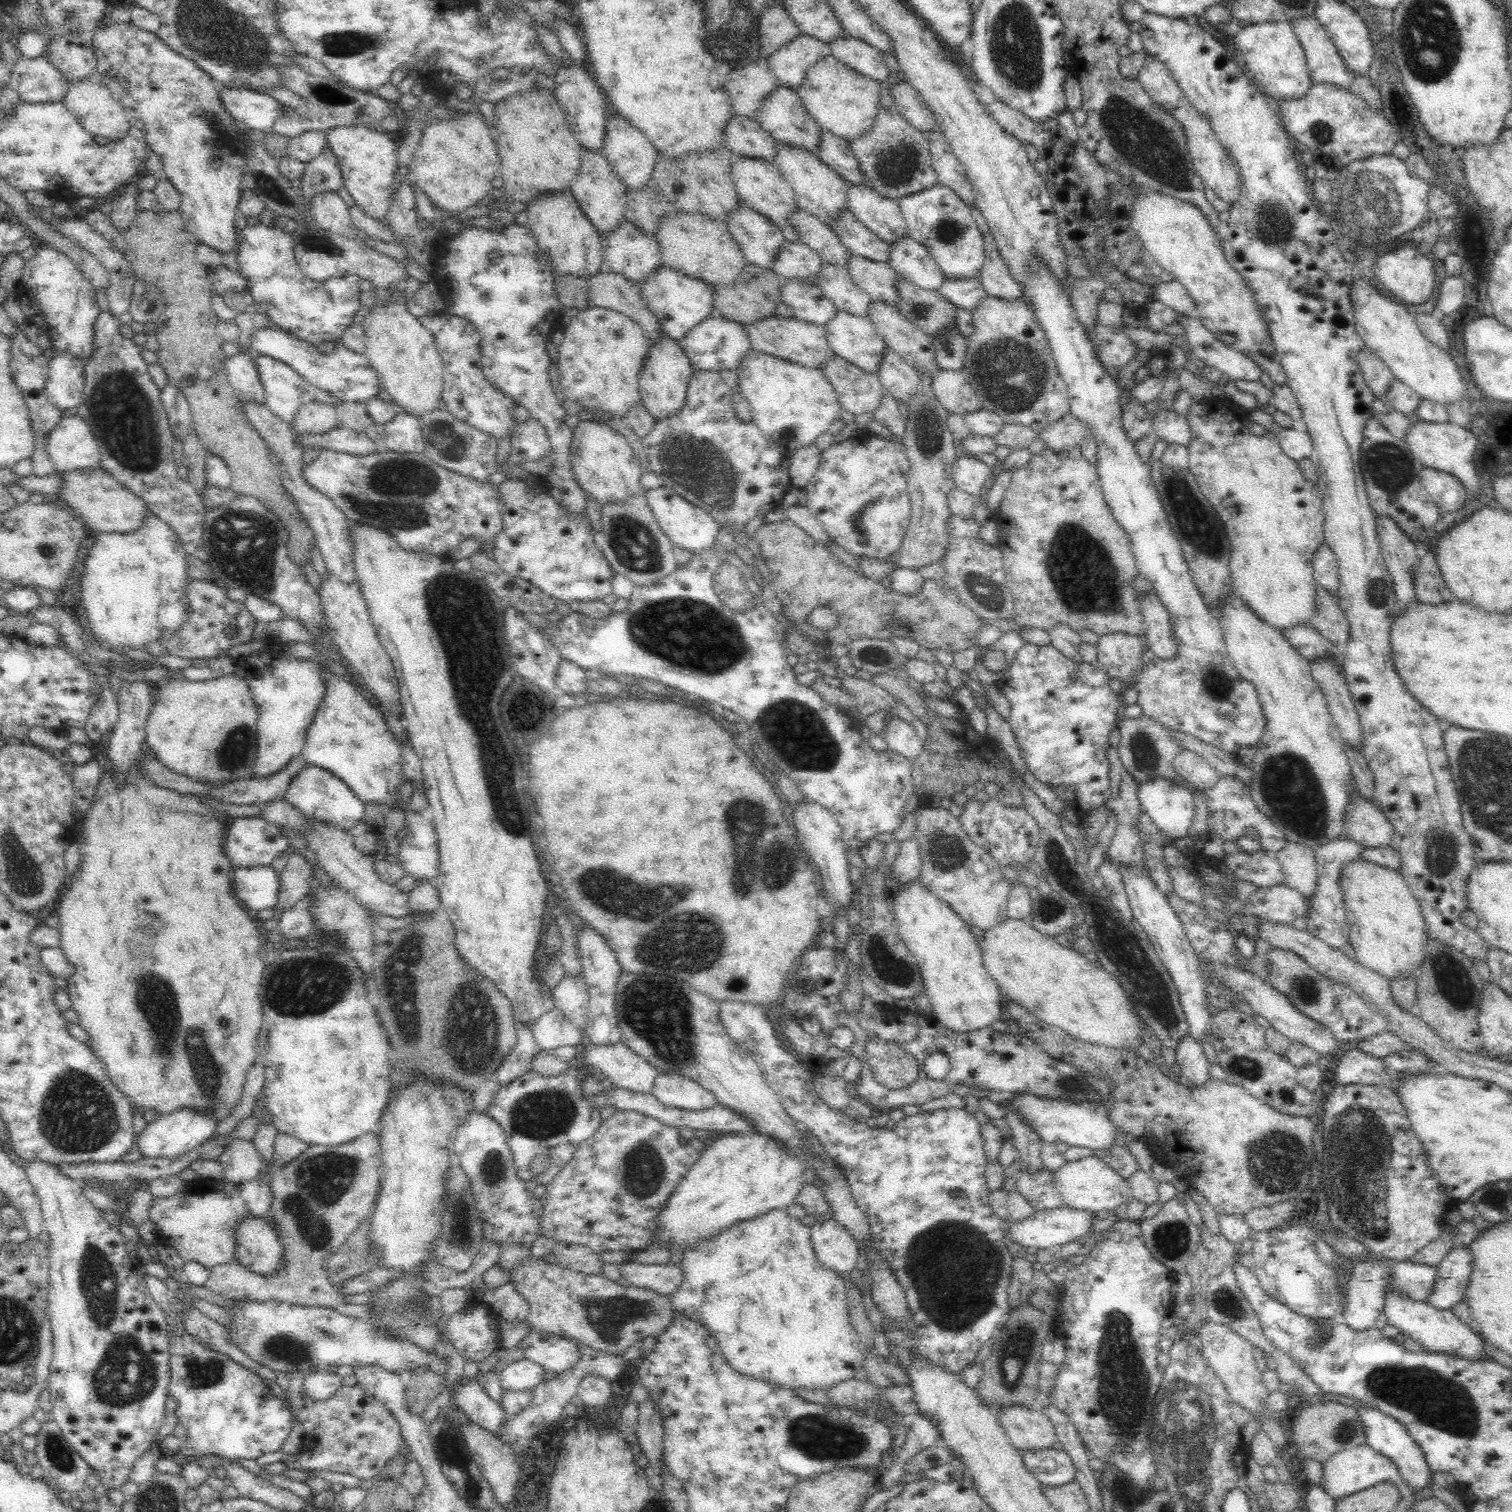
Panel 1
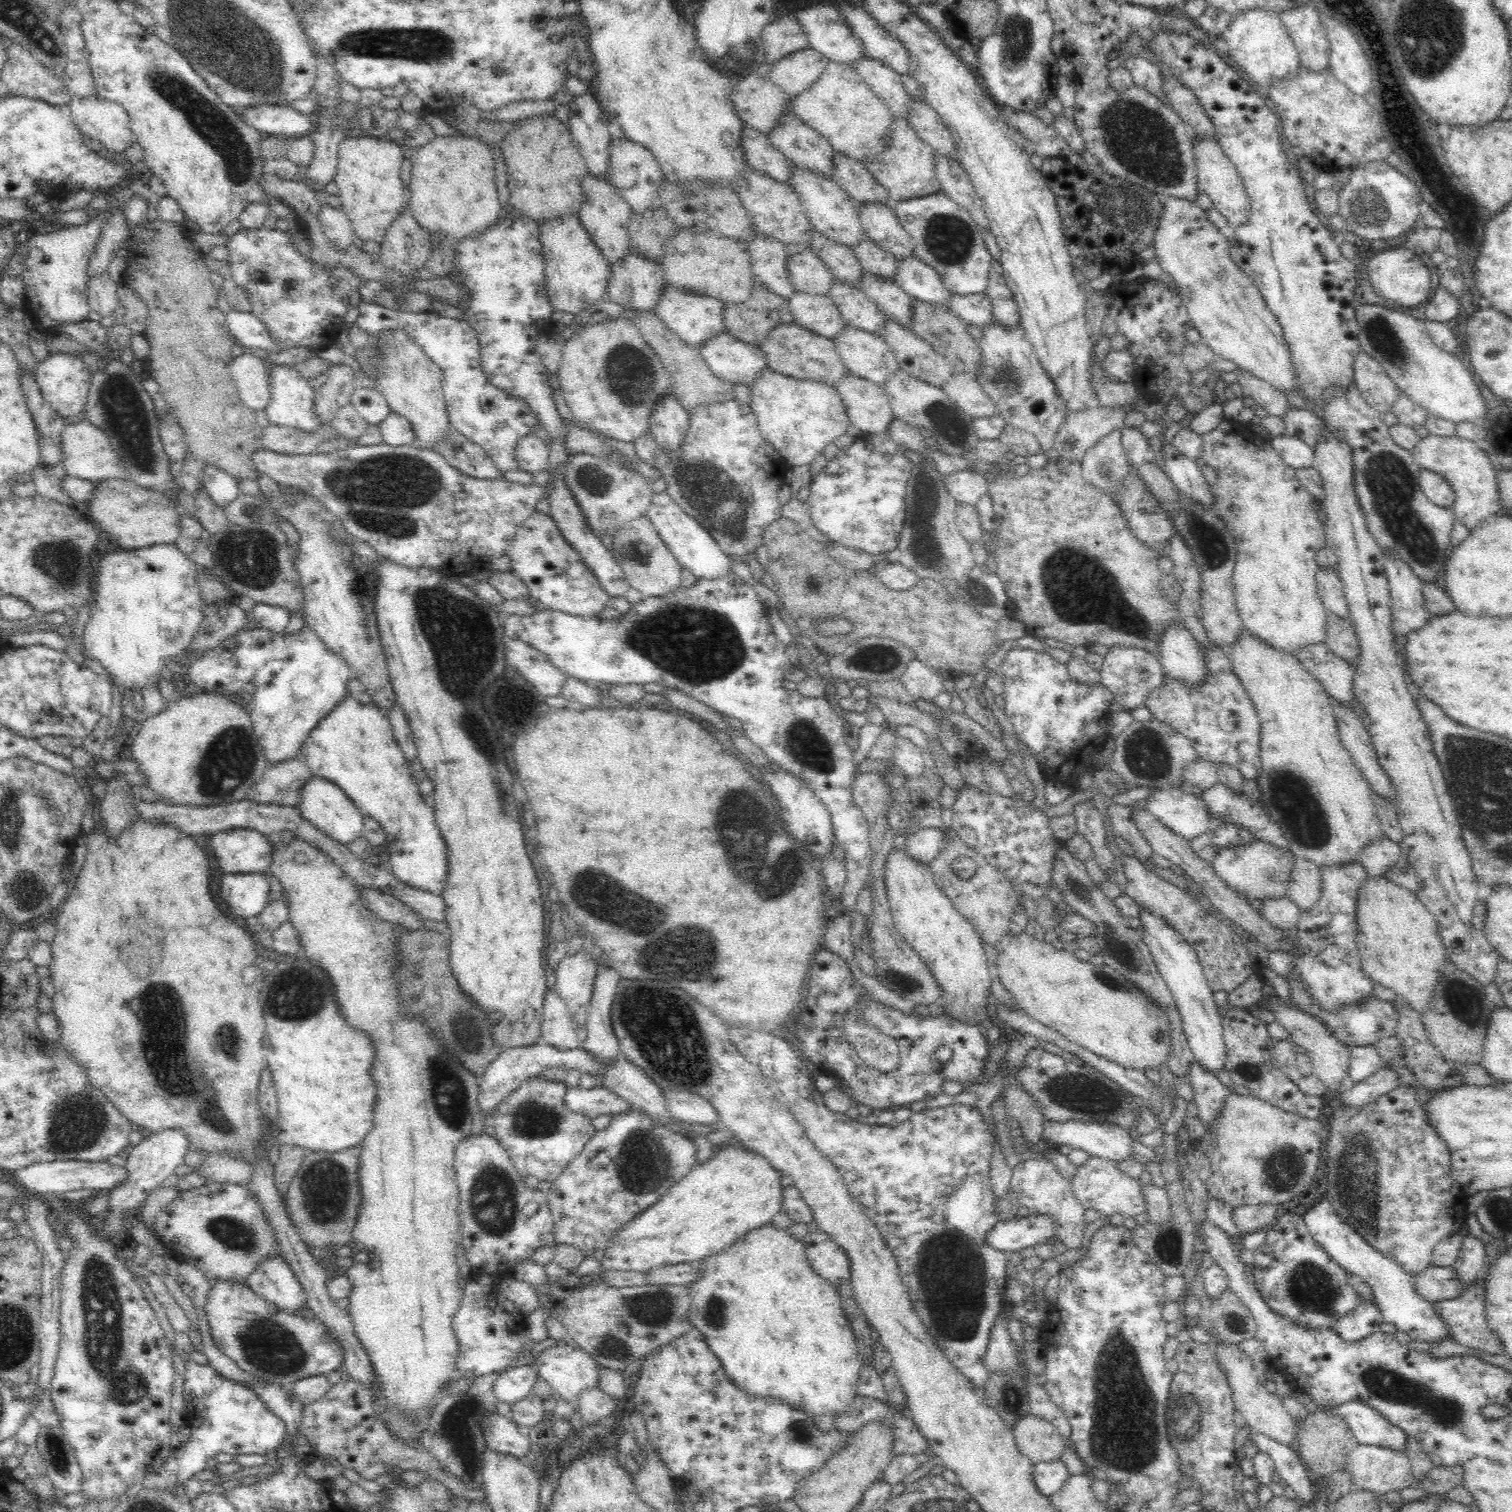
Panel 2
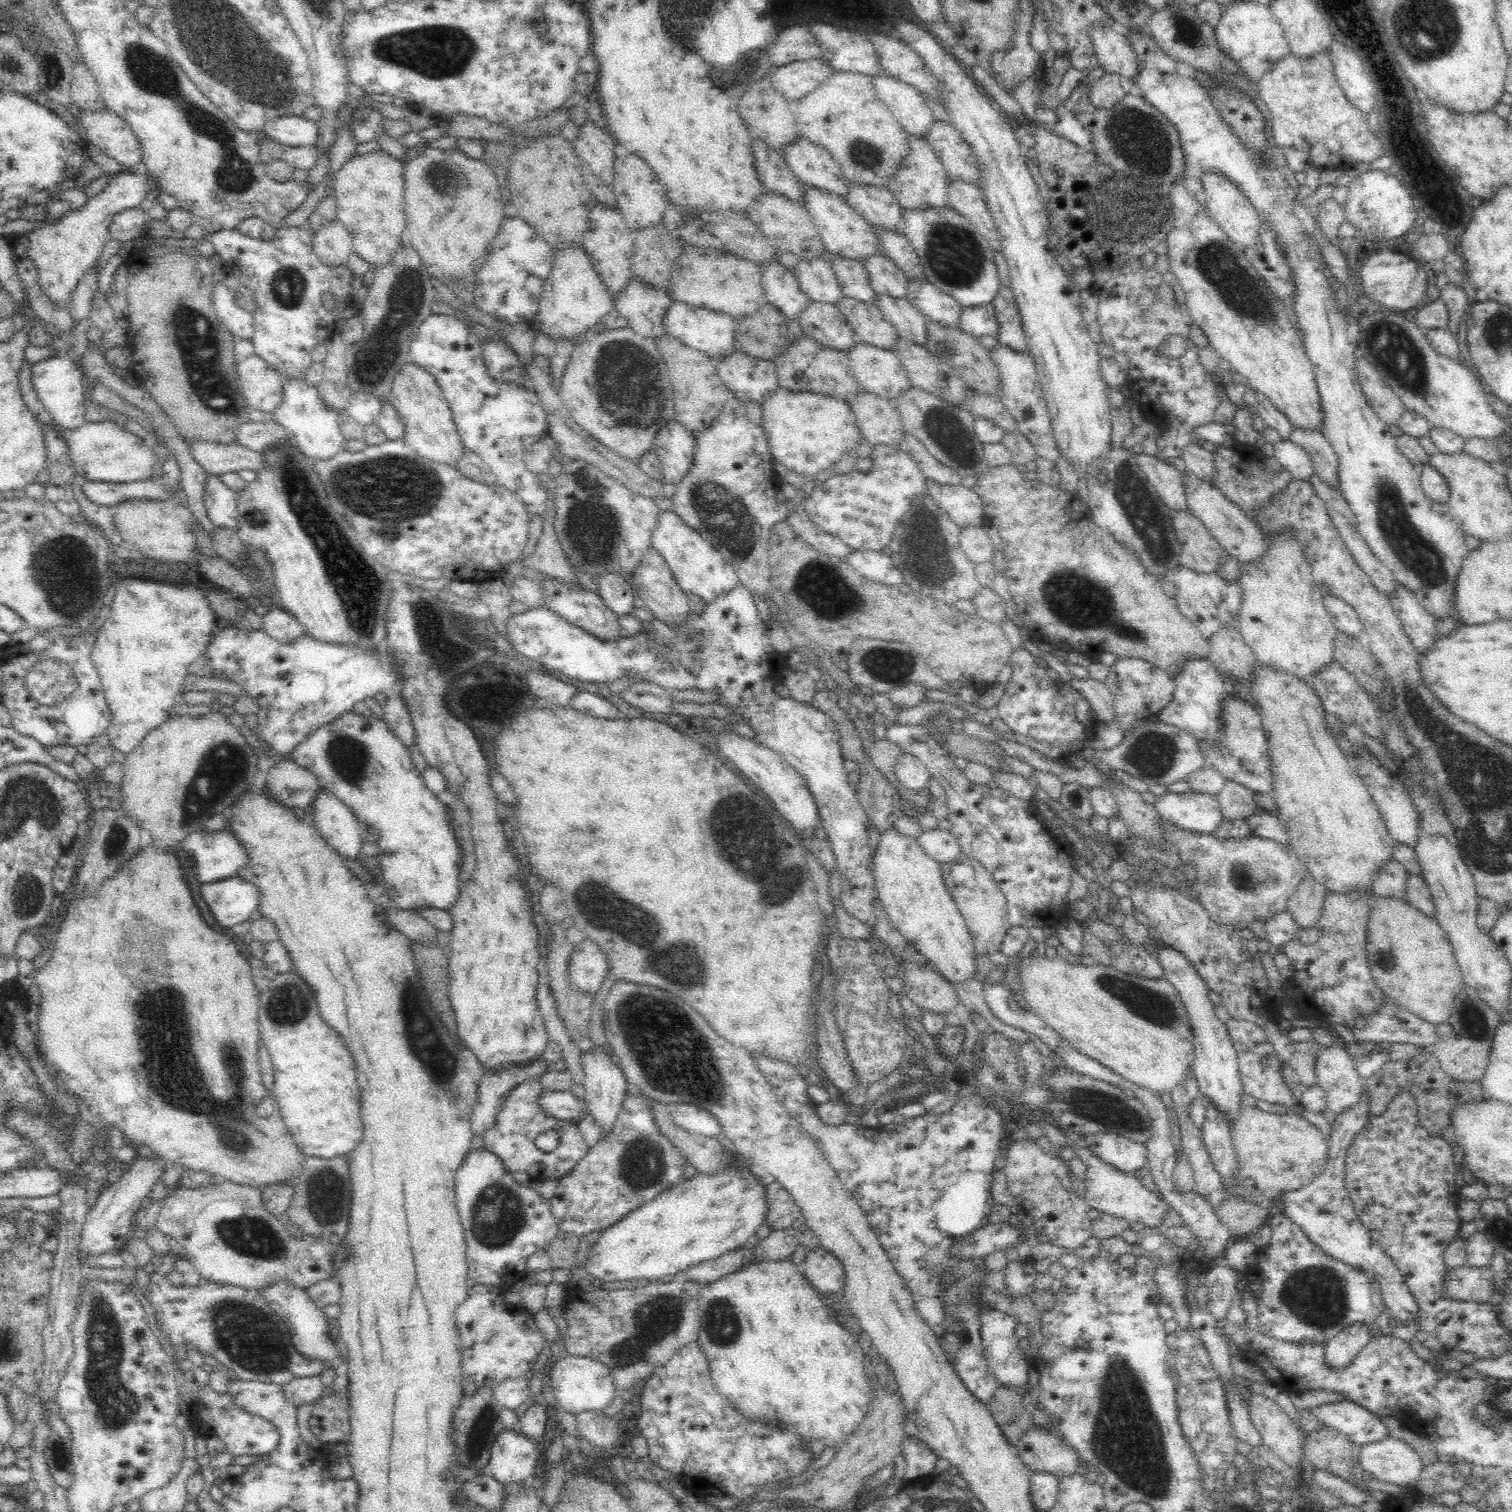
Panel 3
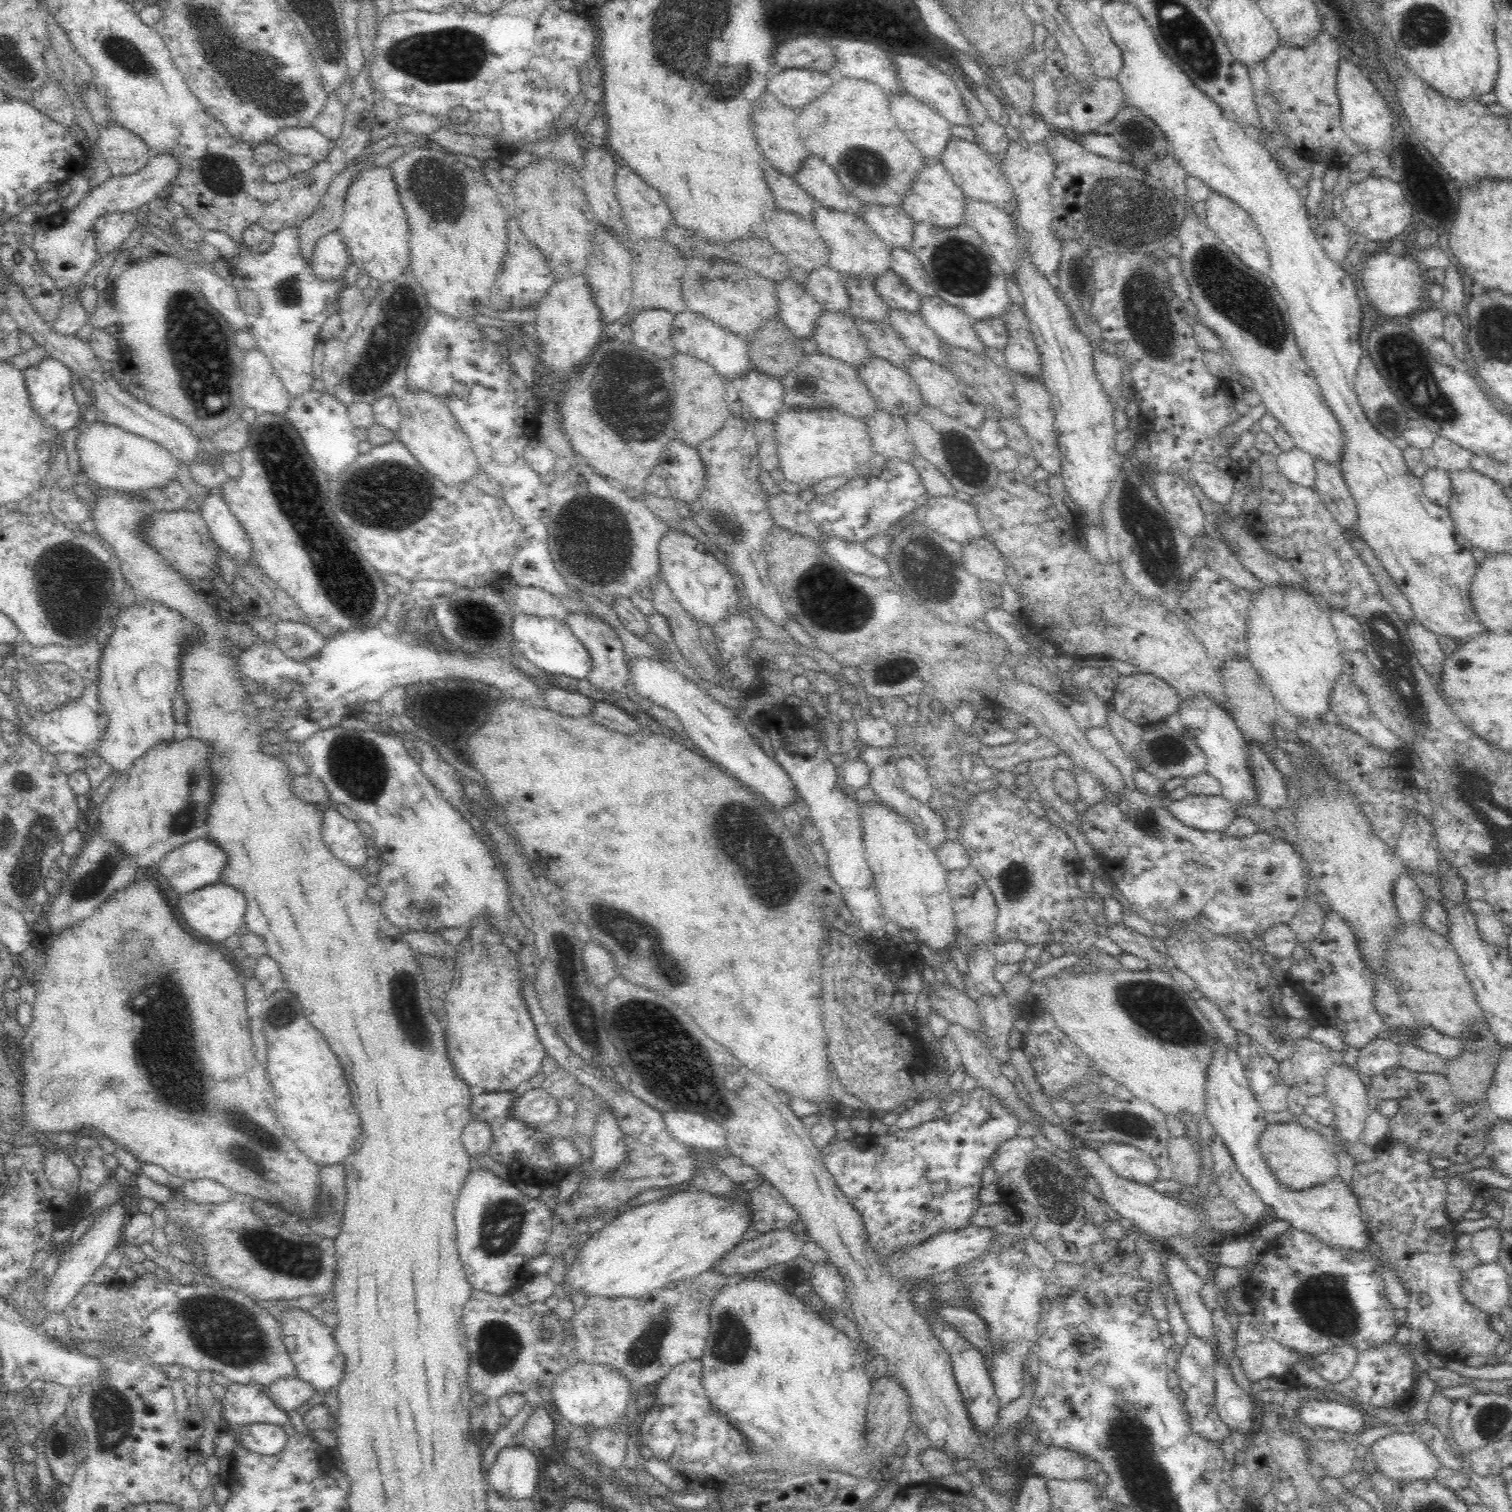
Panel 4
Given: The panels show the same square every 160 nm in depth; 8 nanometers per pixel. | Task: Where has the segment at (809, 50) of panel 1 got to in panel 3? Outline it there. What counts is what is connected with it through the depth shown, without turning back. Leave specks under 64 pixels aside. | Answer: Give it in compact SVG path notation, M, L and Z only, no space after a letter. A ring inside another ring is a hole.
M821 59L796 61L774 67L770 82L777 93L793 103L818 88L832 71Z

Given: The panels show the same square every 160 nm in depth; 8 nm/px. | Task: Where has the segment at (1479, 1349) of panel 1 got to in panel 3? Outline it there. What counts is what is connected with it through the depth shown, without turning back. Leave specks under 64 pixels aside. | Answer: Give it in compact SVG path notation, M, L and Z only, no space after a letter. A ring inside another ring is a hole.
M1364 1091L1356 1106L1336 1115L1335 1121L1332 1122L1332 1131L1328 1139L1328 1164L1324 1172L1310 1184L1301 1186L1298 1190L1280 1192L1278 1197L1282 1201L1283 1214L1298 1225L1316 1246L1332 1258L1364 1271L1370 1279L1374 1278L1378 1282L1377 1290L1381 1304L1387 1306L1390 1316L1404 1322L1416 1316L1416 1301L1412 1298L1404 1275L1380 1245L1372 1240L1372 1235L1362 1224L1345 1185L1347 1151L1355 1136L1364 1129L1369 1117L1368 1097Z

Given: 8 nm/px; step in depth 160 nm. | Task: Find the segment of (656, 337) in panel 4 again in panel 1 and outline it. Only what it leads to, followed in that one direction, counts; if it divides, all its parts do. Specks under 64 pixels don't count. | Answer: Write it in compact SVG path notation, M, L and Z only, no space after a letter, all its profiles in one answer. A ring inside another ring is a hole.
M626 220L622 221L611 233L601 236L603 243L602 268L632 281L642 284L647 276L655 273L661 266L661 254L658 241L646 233L642 233L636 225Z

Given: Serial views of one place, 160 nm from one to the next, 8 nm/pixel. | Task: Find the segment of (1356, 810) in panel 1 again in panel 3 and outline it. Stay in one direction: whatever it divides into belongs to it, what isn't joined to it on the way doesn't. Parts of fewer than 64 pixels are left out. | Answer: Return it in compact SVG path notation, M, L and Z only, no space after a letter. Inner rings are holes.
M1395 859L1388 862L1380 870L1380 874L1376 874L1376 878L1374 878L1373 894L1375 898L1396 898L1406 903L1409 895L1406 893L1408 876L1405 867Z

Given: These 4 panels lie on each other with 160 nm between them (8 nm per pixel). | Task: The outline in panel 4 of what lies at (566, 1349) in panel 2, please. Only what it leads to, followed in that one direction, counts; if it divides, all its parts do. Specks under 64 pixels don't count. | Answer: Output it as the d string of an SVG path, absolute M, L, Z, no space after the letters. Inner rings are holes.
M575 1362L574 1366L566 1368L562 1374L556 1376L556 1384L550 1389L556 1404L553 1408L570 1421L572 1428L581 1427L588 1432L616 1429L617 1424L626 1417L631 1390L632 1385L622 1372L610 1366L587 1362Z

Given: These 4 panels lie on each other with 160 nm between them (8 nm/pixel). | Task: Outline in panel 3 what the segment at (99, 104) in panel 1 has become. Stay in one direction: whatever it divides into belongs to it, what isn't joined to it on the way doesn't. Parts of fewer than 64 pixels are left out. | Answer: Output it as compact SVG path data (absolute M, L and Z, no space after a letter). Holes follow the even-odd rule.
M104 109L81 111L81 127L88 143L98 146L116 160L123 170L141 168L142 149L134 131L116 113Z

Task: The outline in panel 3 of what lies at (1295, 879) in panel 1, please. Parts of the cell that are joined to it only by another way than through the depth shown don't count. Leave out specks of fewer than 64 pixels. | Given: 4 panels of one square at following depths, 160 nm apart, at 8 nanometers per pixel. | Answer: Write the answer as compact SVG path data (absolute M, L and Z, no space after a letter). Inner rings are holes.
M1311 876L1300 881L1296 894L1288 900L1287 912L1294 917L1300 930L1313 928L1320 915L1328 890Z

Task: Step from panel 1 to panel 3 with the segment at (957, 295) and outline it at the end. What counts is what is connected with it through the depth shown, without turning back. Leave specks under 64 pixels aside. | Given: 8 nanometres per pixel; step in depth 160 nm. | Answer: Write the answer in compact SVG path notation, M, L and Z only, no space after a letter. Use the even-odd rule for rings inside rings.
M993 303L962 308L959 326L965 333L977 339L982 336L996 338L999 324Z

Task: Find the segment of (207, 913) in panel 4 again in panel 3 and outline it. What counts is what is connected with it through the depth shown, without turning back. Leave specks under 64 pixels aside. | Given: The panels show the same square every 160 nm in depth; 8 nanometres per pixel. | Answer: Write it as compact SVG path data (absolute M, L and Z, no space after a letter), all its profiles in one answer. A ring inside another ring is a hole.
M236 875L202 884L198 894L204 899L216 924L228 930L244 923L259 908L259 889Z

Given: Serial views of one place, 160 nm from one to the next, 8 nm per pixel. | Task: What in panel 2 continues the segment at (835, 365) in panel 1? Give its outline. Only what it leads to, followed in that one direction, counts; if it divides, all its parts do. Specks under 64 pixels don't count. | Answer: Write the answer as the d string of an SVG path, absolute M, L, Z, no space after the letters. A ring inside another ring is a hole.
M848 372L835 386L854 431L864 434L887 434L896 420L881 386L857 378Z

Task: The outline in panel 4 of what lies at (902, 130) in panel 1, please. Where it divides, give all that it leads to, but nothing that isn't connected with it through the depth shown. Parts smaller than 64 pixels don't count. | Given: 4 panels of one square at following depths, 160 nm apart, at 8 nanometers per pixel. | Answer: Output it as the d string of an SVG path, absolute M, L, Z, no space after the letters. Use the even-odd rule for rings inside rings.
M927 158L920 169L912 190L903 198L903 209L916 224L928 224L936 229L955 229L965 224L965 204L967 197L954 183L951 174L939 159Z

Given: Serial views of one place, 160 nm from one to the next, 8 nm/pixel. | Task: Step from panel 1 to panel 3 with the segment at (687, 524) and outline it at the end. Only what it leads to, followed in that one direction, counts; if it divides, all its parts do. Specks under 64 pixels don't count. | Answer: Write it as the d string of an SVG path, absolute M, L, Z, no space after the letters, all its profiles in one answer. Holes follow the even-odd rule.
M661 512L656 530L651 536L651 546L660 553L672 578L676 579L676 584L684 594L696 595L706 605L729 593L739 583L734 567L698 531L687 526L674 512Z

